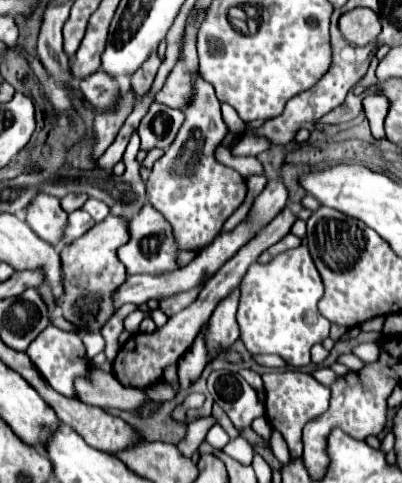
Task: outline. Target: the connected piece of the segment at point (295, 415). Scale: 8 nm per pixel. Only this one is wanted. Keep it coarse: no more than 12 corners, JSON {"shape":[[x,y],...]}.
{"shape":[[300,370],[262,376],[266,414],[292,458],[330,390]]}

